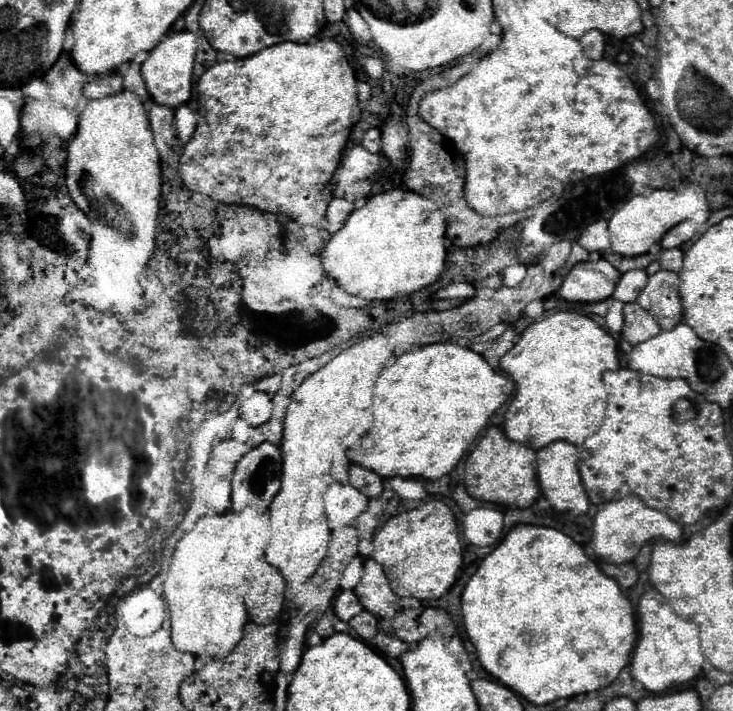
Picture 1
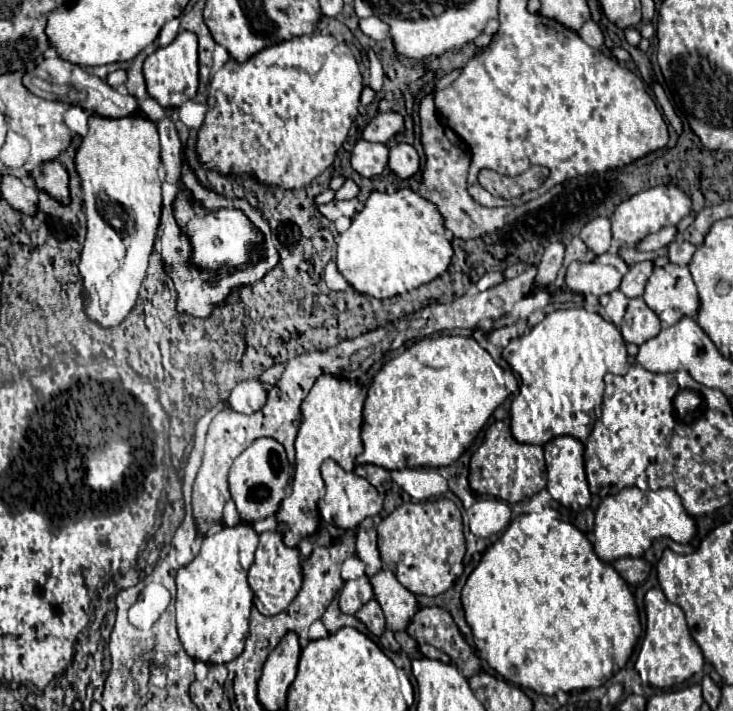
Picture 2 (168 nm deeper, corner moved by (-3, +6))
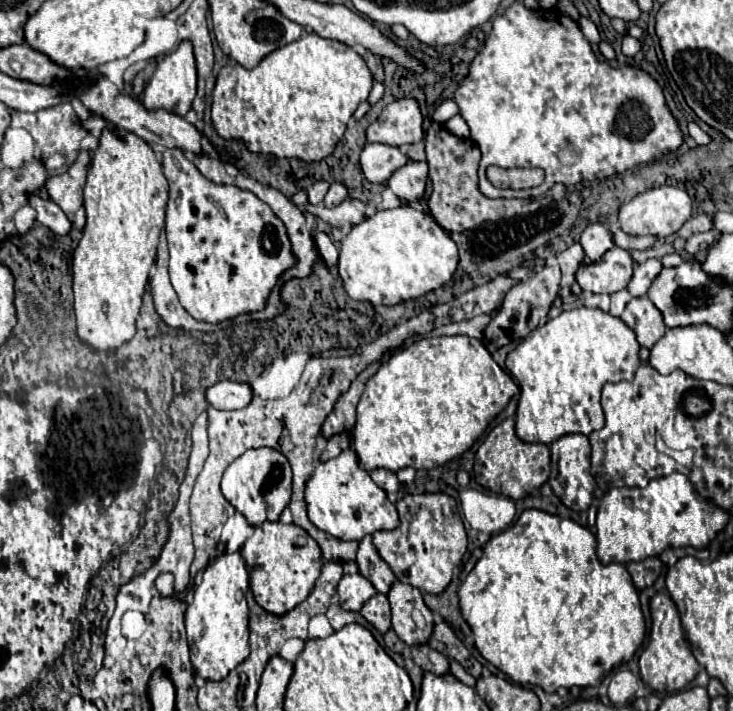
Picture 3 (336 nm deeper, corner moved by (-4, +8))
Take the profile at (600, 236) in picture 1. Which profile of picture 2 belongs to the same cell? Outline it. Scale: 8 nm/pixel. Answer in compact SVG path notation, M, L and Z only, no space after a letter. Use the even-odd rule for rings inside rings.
M596 217L584 229L580 231L580 239L586 243L588 249L592 249L596 255L602 255L610 249L610 221L606 217Z

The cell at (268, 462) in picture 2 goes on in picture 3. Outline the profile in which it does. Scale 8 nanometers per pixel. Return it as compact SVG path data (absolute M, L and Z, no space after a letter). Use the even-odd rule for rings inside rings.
M249 449L225 469L221 491L225 499L249 521L249 525L257 527L265 521L277 521L291 499L291 465L279 449Z

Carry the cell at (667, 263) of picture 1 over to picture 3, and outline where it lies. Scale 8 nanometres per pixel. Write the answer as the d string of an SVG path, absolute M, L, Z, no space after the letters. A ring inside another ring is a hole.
M713 231L697 233L697 235L693 235L693 237L689 237L689 239L685 241L685 251L687 251L689 255L695 255L697 251L705 251L705 249L709 249L709 245L713 245L713 241L715 241Z

